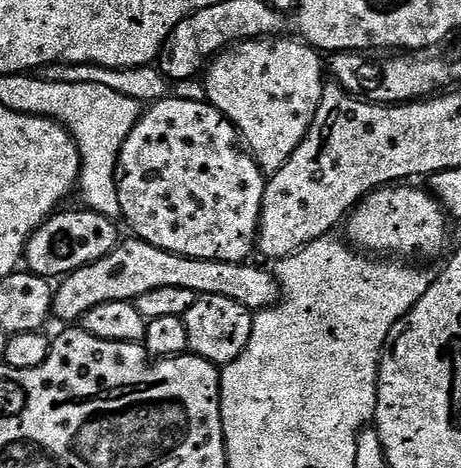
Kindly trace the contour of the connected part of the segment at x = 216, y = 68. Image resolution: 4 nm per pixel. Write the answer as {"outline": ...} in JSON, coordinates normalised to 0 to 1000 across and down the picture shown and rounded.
{"outline":[[[644,79],[592,81],[534,83],[490,100],[440,160],[447,214],[497,252],[540,329],[584,378],[614,361],[631,327],[649,318],[707,190],[696,177],[701,126],[681,103]]]}

